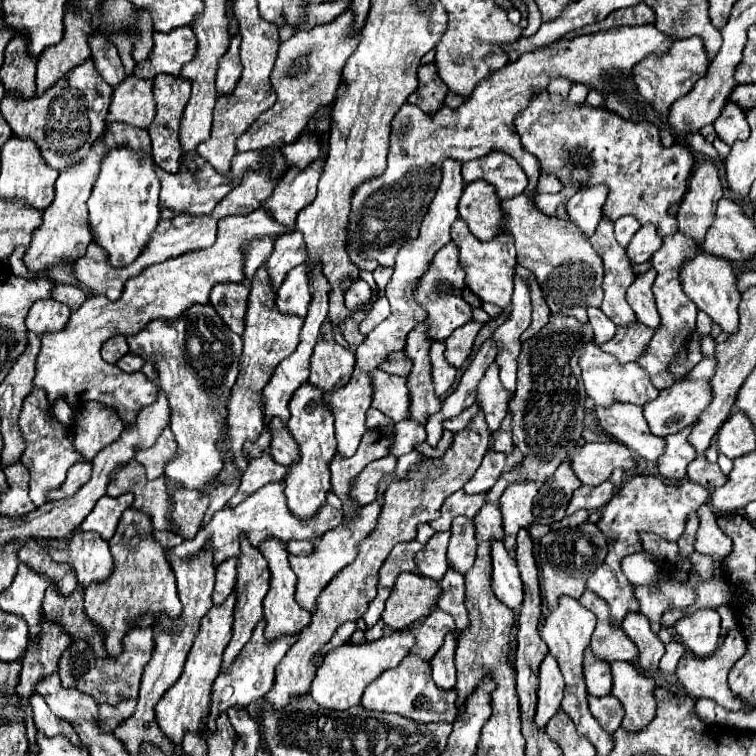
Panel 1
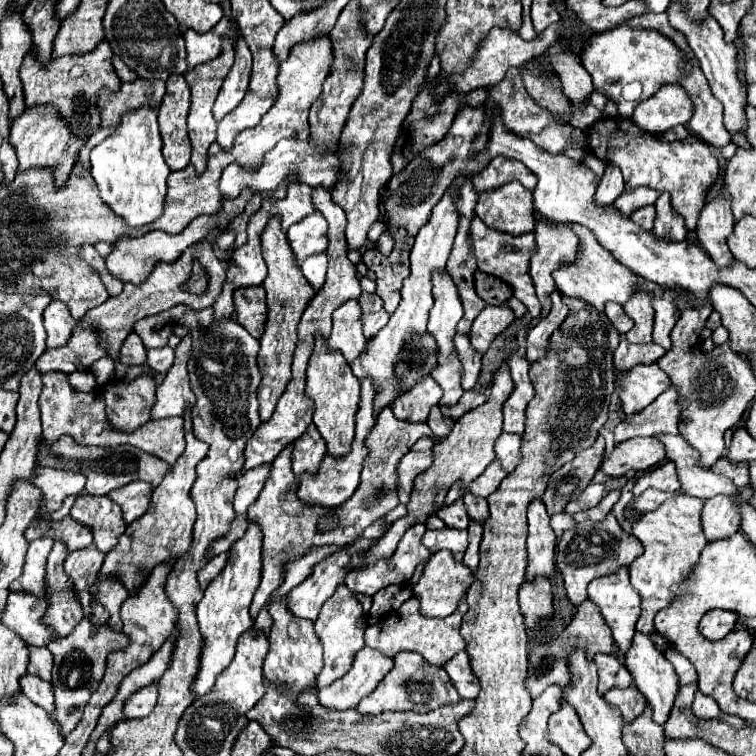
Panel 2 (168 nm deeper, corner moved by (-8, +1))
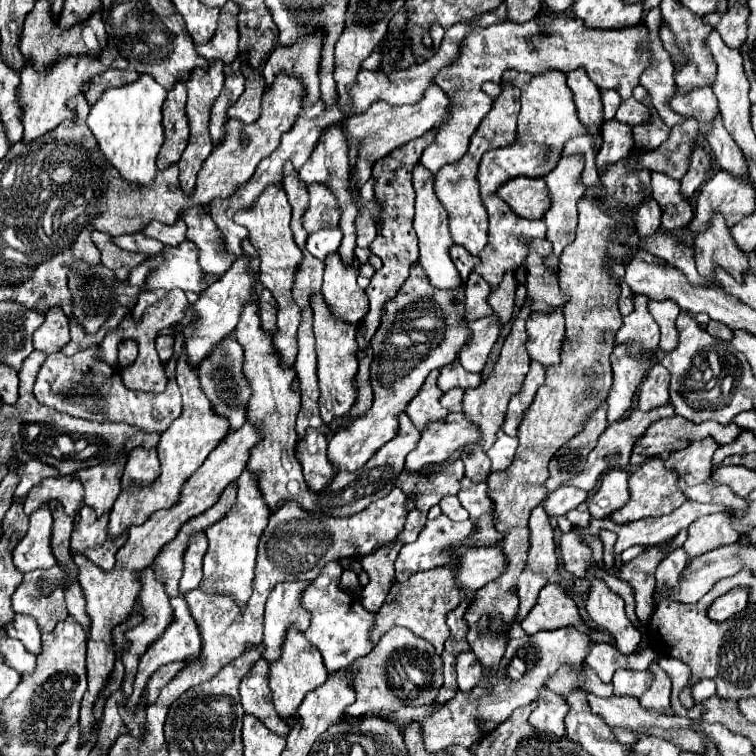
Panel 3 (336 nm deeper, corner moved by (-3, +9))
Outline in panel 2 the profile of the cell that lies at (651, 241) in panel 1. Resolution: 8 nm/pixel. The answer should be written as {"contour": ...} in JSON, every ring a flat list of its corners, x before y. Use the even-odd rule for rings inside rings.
{"contour":[[662,193,658,197,656,205,656,221,654,221,654,233,658,237,670,237,674,241,684,241,688,235,688,229,684,225,684,217,680,217,672,205,668,193]]}

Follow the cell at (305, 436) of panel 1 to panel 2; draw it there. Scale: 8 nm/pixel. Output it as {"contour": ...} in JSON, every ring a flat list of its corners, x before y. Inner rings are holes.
{"contour":[[318,337,314,353,308,365,308,385,306,395,314,399,314,425,320,435,326,439,328,453,334,457,342,457,348,453,350,443,354,439,354,415,360,403,360,381,354,377,350,365,340,357,340,353,332,353,328,349,326,339]]}

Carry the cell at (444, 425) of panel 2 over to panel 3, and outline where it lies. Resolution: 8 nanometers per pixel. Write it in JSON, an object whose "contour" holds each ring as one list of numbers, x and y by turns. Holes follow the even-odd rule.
{"contour":[[451,389,449,393,445,393,445,395,441,397,441,405,443,405,447,411,455,413,455,411,459,411,461,399,463,399,463,389]]}

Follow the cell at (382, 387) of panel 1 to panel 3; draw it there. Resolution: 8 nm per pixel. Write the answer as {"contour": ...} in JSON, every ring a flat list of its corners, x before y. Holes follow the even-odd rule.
{"contour":[[431,371,421,387,421,391,413,397,413,401,407,405,405,413,413,421,413,425,421,431,427,421,437,421,439,417,445,417,449,411,439,405,439,397,443,395,441,389,437,387,437,377,439,371]]}

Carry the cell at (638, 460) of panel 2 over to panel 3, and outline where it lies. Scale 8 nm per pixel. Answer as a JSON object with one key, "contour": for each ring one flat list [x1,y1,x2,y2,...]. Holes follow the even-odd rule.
{"contour":[[673,415,669,419,659,419,647,427,643,437,637,439,631,453,647,455,647,457,665,457,677,449,687,447,693,439,703,439,711,435,717,443,729,443,741,433,741,429,735,423,719,425,715,421,705,423,689,423,683,421,683,417]]}

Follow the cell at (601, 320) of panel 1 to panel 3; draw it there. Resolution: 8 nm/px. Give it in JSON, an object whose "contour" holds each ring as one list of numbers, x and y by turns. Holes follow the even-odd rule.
{"contour":[[619,285,619,299,617,299,617,309,623,317,633,313,633,305,631,305,631,297,633,293,627,289,627,285]]}

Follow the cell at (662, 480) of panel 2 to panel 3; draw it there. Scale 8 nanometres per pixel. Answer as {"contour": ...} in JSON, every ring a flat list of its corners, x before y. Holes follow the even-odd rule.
{"contour":[[653,457,647,463,643,463,635,473,631,473,629,477,629,501,617,509,611,517,615,517,615,521,623,523,623,521,635,521,635,519,645,519,645,517,661,517,667,513,673,513,679,505,683,505,683,495,679,493,679,489,675,487,677,481,677,473,667,469,663,465,661,457]]}

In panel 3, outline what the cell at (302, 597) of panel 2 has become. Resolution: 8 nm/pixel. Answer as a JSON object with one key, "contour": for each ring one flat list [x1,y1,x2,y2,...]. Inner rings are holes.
{"contour":[[279,583,271,591,265,605,265,637,263,637,263,657,275,661,279,657,279,645,283,643,283,633,287,625,295,625,305,631,311,621,311,613,303,609,301,595,309,583]]}

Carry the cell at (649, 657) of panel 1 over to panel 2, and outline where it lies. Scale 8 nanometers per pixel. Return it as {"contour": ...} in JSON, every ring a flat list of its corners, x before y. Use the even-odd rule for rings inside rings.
{"contour":[[636,633,634,637,634,643,630,647,630,651,626,653,626,659,624,659,628,671,632,673,634,677,634,685,646,695,648,699,648,705,652,709,652,719,658,721,658,725,664,725,670,711,672,711,672,705,674,705,674,699,676,699,676,693,678,693,678,675,674,671,674,667,668,663,668,659,654,647,654,643,650,641,648,635,642,635,642,633]]}

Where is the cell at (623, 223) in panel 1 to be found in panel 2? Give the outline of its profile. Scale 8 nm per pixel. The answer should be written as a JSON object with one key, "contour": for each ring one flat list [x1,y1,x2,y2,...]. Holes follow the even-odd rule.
{"contour":[[646,205,646,207,640,207,638,211,634,211,632,215,632,221,642,225,644,229,652,229,654,227,654,217,656,217,656,209,654,205]]}

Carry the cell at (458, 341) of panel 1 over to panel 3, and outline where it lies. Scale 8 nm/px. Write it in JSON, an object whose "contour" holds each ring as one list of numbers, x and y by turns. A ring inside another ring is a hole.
{"contour":[[507,273,507,277,503,277,501,285,493,287,489,297,487,297,487,303,489,307,493,309,493,313,497,315,497,323,503,325,511,319,513,315,513,299,515,299,515,277,513,273]]}

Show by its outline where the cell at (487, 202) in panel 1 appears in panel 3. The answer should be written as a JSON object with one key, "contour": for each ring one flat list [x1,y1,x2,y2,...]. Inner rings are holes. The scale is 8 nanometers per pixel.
{"contour":[[515,177,497,189,497,197,521,219,541,219,547,211,547,187,541,177]]}

